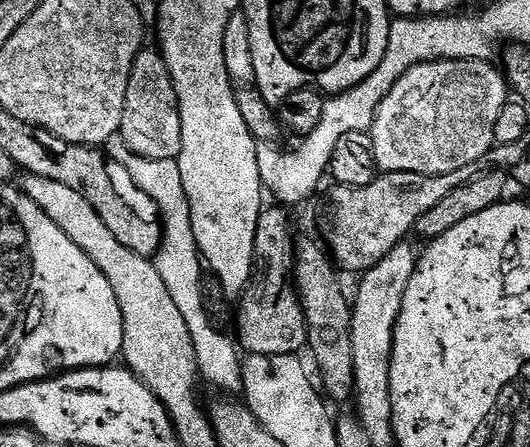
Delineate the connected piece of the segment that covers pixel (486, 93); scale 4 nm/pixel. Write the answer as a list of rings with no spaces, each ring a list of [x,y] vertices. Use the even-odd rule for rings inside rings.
[[[449,60],[411,66],[375,113],[369,131],[375,163],[388,174],[448,174],[478,163],[495,146],[493,128],[508,100],[509,83],[491,62]]]

